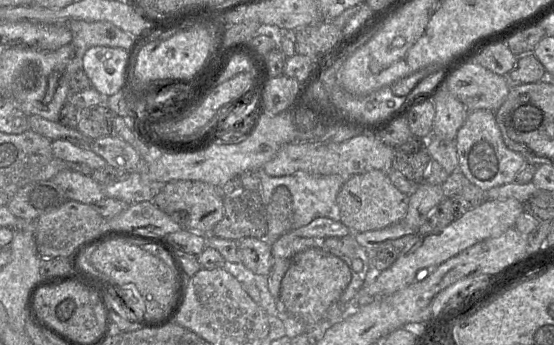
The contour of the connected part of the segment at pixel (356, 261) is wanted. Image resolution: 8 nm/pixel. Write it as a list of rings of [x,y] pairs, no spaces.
[[[351,232],[344,237],[302,238],[293,244],[294,254],[309,248],[319,248],[342,259],[351,270],[351,281],[341,294],[337,305],[352,300],[363,286],[371,270],[371,252],[362,247]]]

